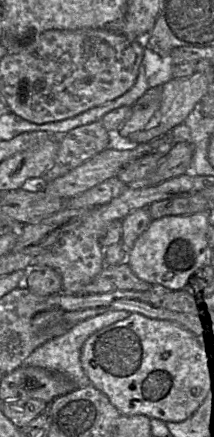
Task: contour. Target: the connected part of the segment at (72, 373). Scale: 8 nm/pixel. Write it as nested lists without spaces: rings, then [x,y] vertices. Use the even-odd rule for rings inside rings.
[[[123,310],[108,311],[94,317],[87,318],[76,323],[72,328],[62,335],[48,340],[42,345],[35,348],[30,355],[24,360],[22,366],[35,366],[47,369],[49,371],[63,374],[69,378],[76,387],[91,385],[85,375],[80,361],[80,350],[85,340],[94,332],[109,326],[117,321],[126,318],[130,313]]]

